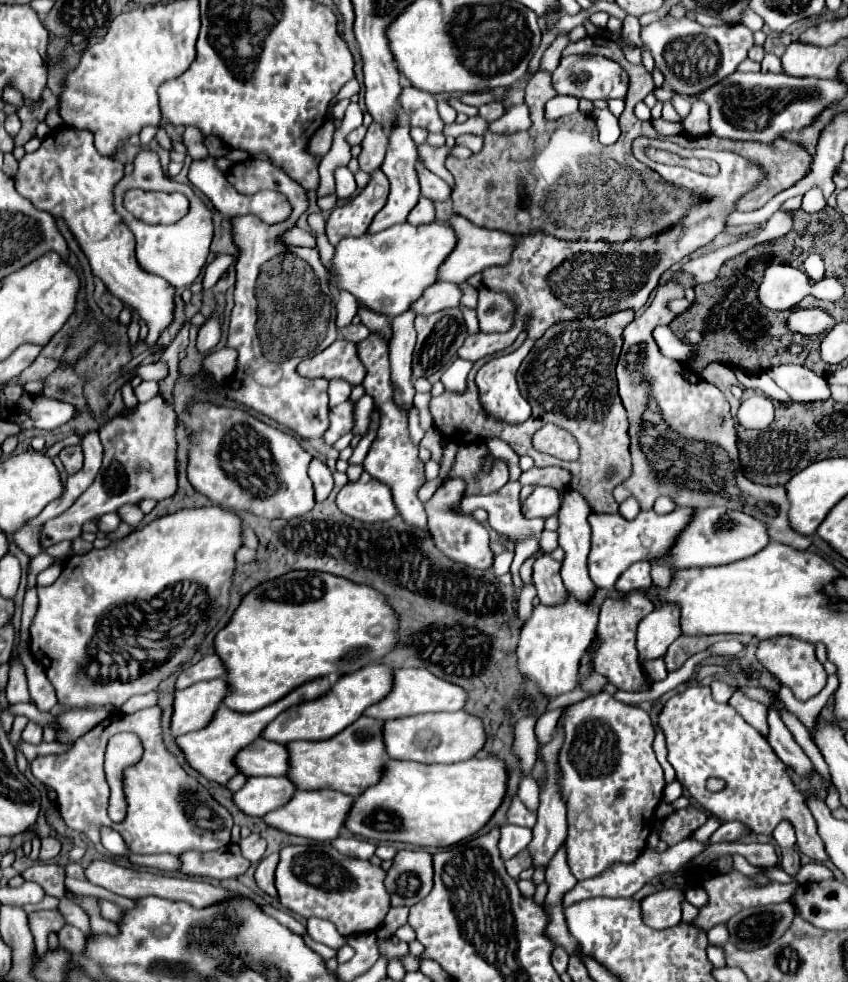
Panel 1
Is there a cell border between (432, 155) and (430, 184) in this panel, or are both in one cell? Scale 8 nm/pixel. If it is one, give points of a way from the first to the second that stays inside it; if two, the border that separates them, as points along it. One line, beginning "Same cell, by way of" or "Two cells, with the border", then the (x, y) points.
Two cells, with the border (418, 157), (421, 157), (425, 166), (439, 176), (439, 178), (445, 180), (452, 189)

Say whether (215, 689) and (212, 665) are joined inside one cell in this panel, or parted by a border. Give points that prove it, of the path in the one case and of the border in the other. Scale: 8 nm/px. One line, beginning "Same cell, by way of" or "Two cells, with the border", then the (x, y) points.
Two cells, with the border (176, 690), (184, 690), (185, 688), (188, 688), (189, 686), (192, 686), (193, 684), (202, 681), (226, 677)

